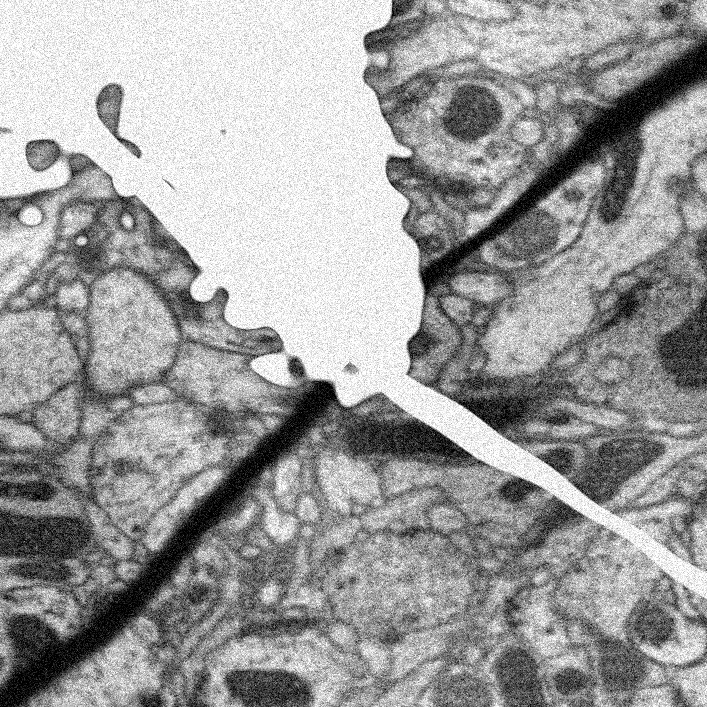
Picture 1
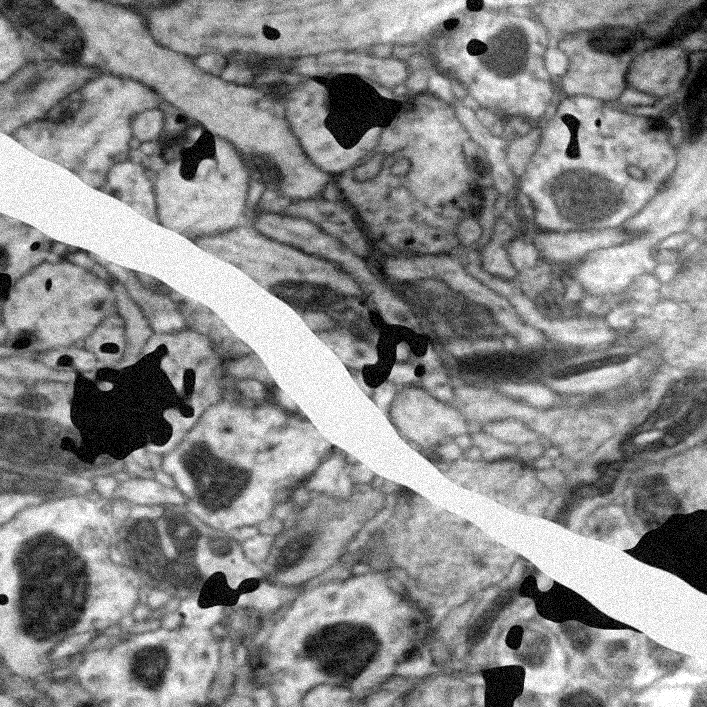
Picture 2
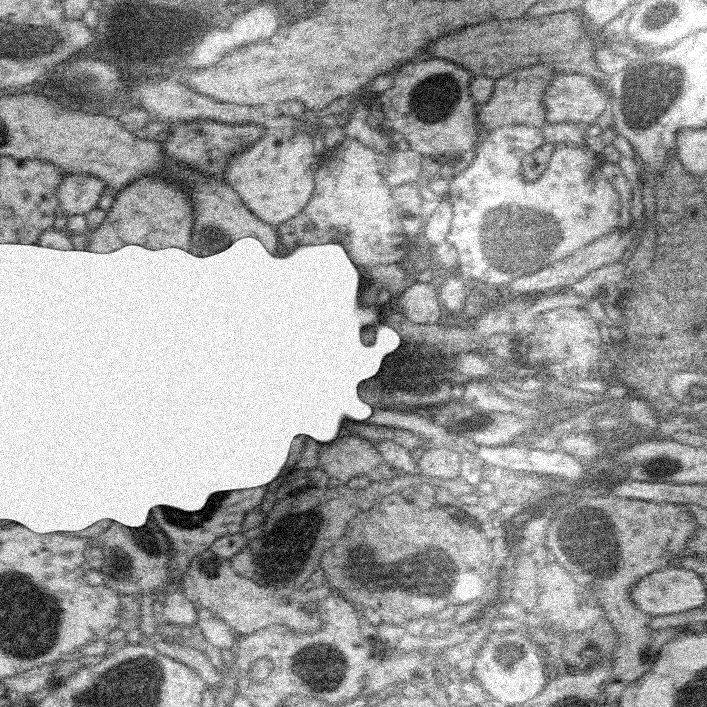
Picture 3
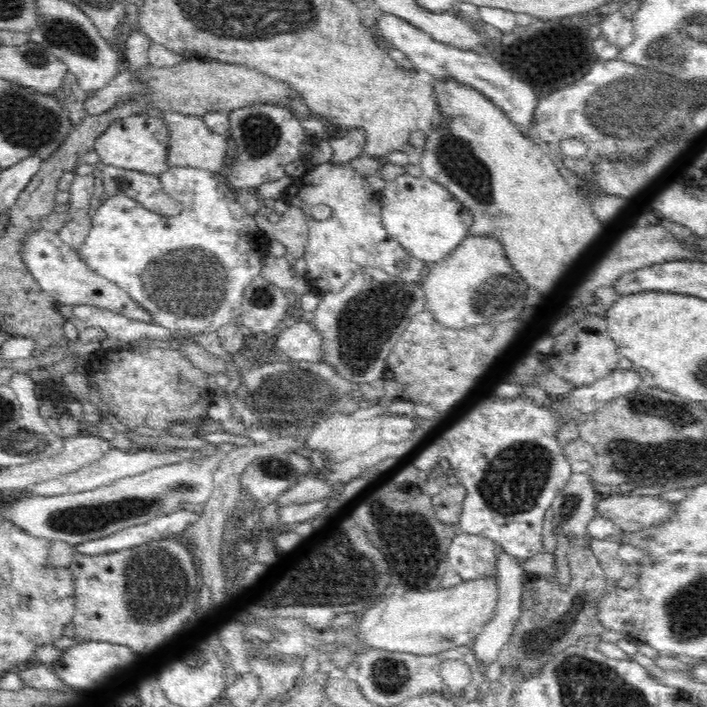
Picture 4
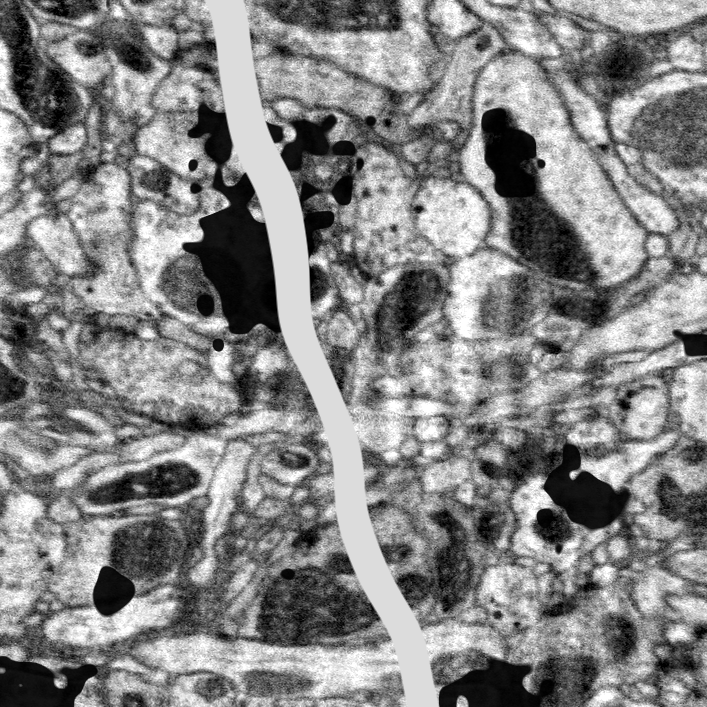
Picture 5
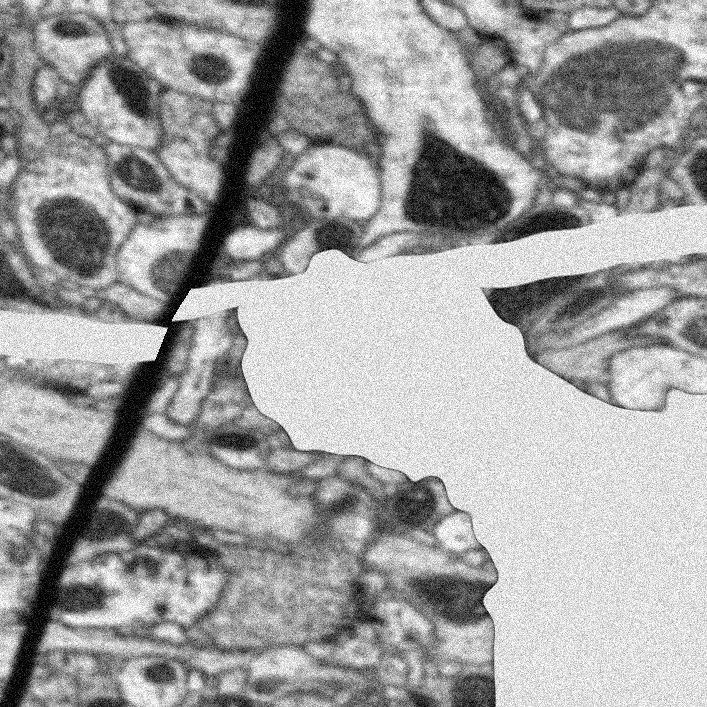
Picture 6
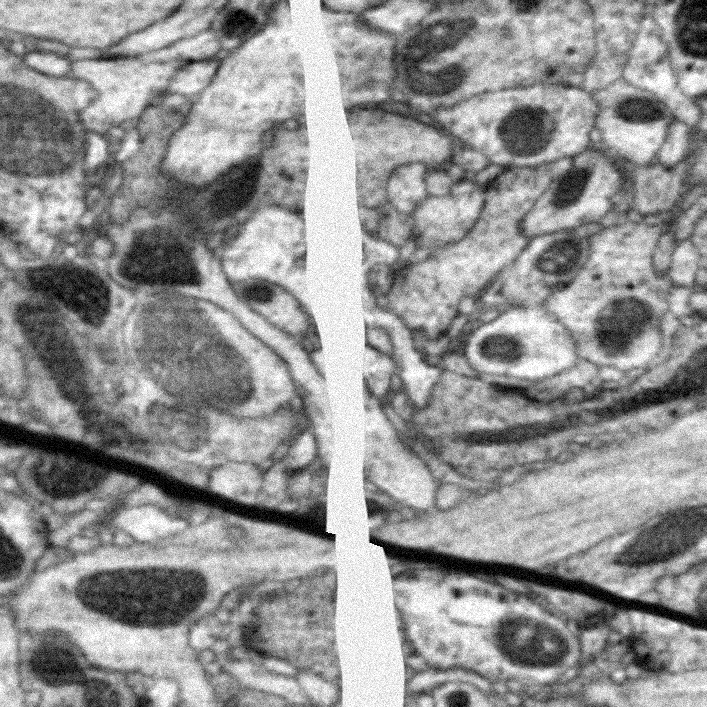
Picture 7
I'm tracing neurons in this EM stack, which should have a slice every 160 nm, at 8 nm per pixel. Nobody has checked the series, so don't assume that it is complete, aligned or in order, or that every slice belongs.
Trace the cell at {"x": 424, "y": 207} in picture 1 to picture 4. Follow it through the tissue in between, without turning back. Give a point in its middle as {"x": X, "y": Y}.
{"x": 354, "y": 237}

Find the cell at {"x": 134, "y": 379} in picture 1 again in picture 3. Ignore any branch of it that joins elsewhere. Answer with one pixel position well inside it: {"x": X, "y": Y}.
{"x": 149, "y": 231}

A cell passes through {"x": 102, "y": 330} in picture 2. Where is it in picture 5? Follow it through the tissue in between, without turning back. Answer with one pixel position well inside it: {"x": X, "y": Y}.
{"x": 640, "y": 411}

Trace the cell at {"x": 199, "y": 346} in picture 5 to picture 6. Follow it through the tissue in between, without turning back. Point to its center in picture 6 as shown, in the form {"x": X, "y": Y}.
{"x": 132, "y": 304}

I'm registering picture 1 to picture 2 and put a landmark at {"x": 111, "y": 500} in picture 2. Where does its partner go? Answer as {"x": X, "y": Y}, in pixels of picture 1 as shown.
{"x": 83, "y": 580}

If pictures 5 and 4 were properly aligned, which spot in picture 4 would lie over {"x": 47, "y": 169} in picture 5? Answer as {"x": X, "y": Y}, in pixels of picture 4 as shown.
{"x": 16, "y": 184}

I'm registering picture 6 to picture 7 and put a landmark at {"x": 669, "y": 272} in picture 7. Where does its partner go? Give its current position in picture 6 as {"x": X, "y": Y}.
{"x": 25, "y": 175}

